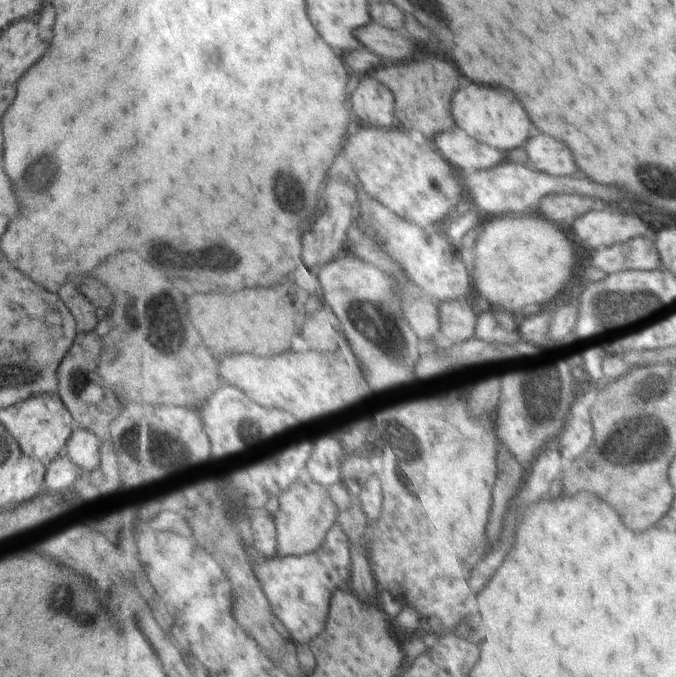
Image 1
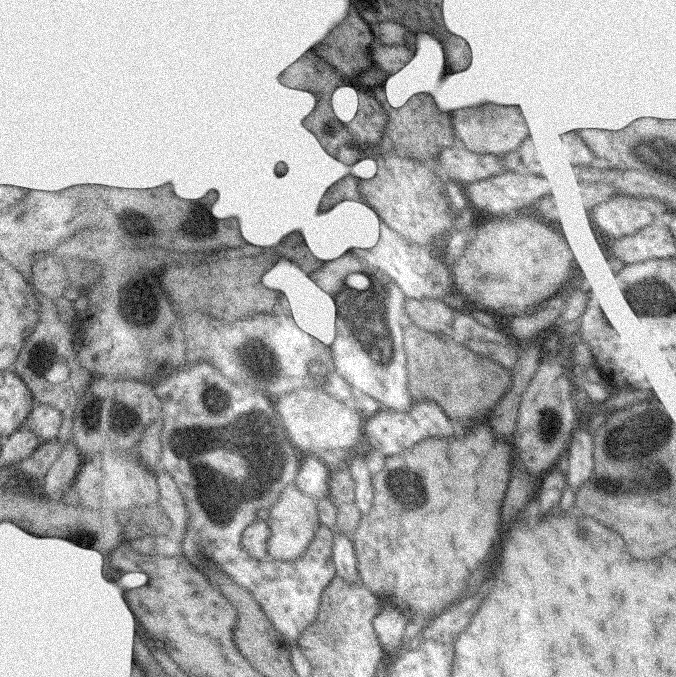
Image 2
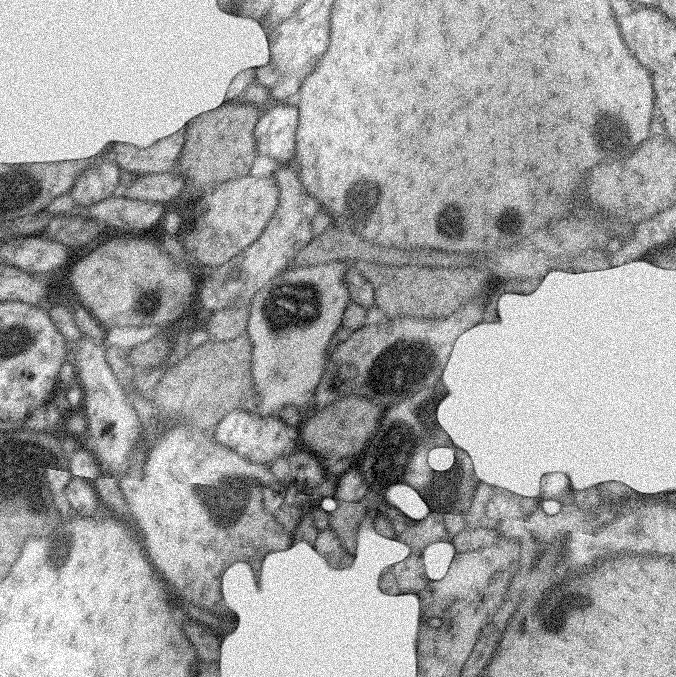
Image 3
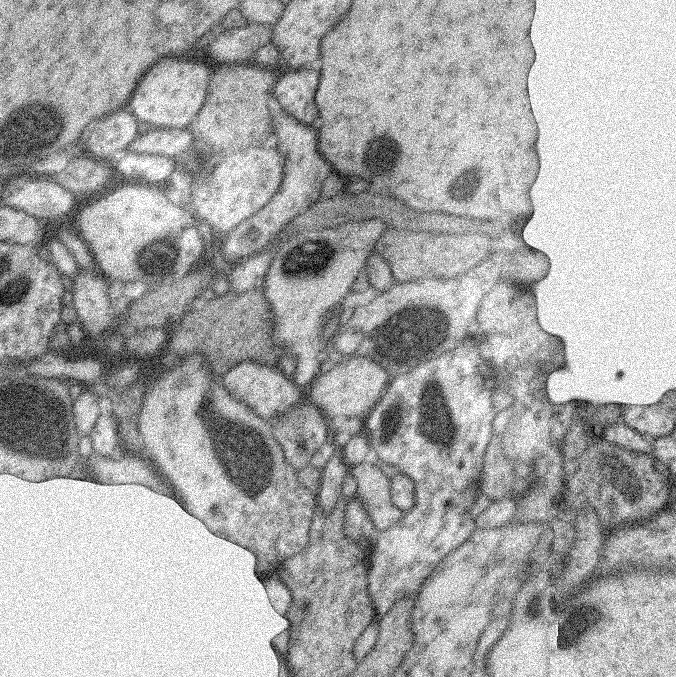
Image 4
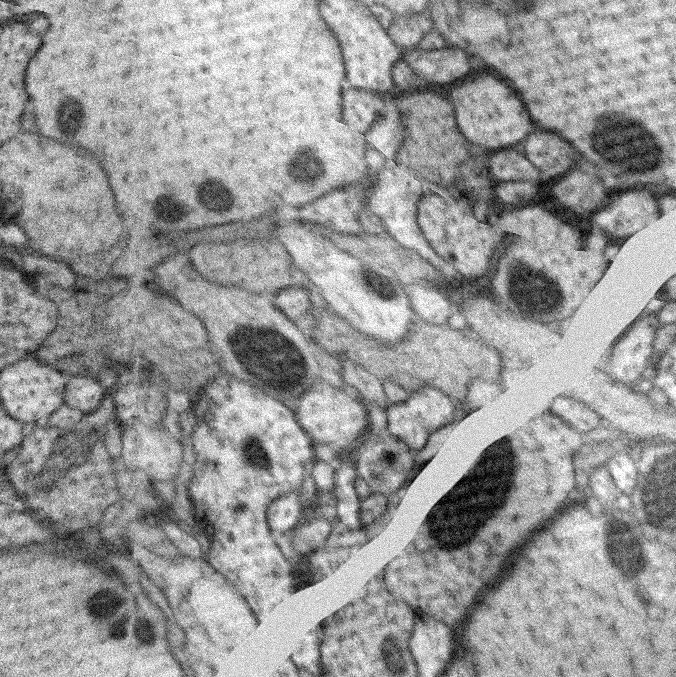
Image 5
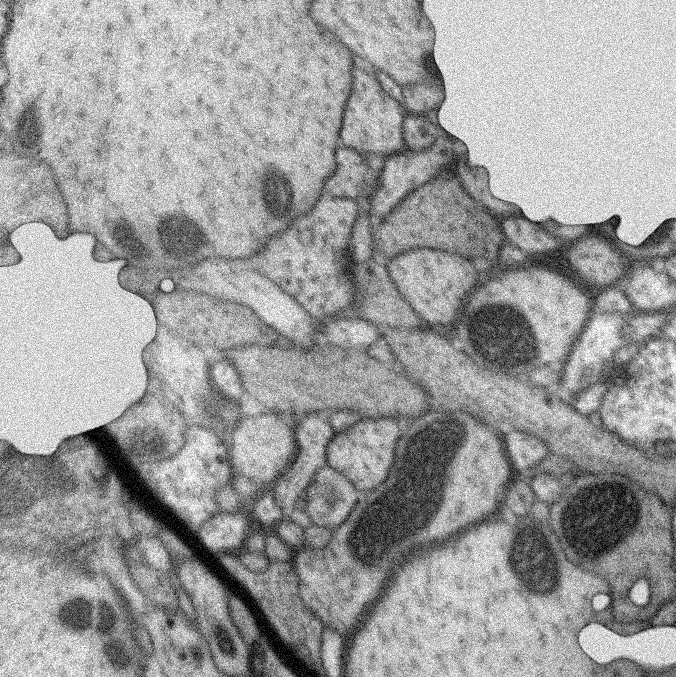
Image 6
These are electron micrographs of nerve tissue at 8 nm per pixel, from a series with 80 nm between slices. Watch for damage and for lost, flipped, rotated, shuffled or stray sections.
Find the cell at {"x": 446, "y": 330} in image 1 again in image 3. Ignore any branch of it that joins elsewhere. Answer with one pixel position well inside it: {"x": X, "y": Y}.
{"x": 227, "y": 323}

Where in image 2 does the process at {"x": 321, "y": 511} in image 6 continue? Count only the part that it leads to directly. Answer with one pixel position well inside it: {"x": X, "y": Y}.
{"x": 365, "y": 494}

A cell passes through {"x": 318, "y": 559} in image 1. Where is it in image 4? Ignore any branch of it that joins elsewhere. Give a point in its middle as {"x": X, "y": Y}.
{"x": 432, "y": 424}

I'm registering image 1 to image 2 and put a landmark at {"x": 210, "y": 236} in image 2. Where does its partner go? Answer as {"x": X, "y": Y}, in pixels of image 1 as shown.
{"x": 228, "y": 260}

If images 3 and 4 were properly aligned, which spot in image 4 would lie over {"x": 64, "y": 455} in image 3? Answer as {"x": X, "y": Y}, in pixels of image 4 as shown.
{"x": 67, "y": 404}

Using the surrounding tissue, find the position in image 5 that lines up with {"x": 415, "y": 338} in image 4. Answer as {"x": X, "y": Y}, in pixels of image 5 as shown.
{"x": 267, "y": 364}

